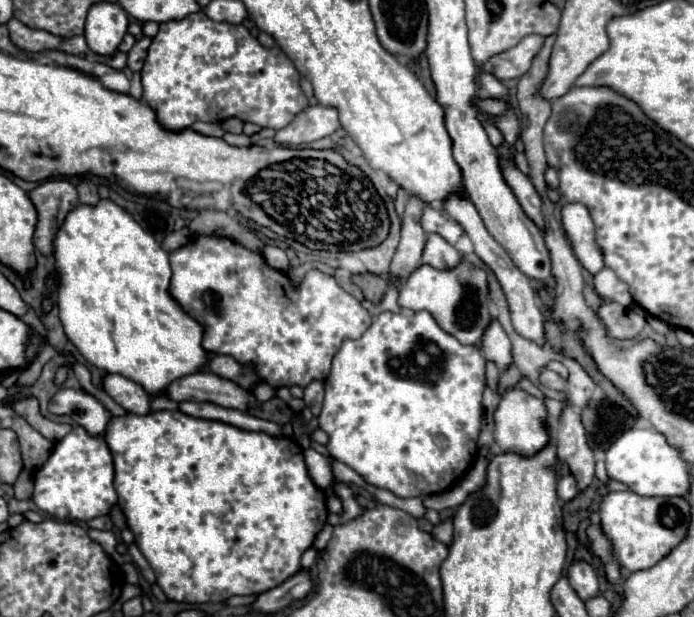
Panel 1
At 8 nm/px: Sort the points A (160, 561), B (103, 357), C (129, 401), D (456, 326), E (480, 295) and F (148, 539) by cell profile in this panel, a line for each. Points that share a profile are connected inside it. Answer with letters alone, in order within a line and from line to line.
A F
B
C
D E

